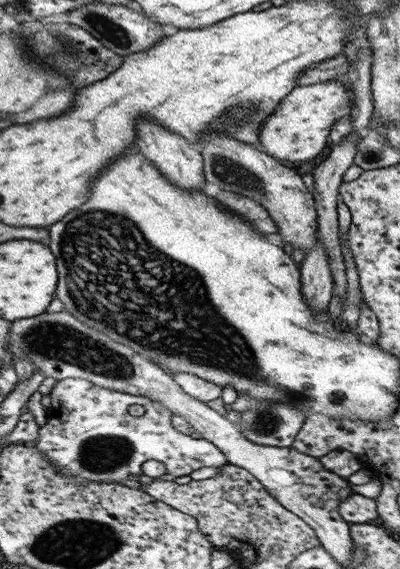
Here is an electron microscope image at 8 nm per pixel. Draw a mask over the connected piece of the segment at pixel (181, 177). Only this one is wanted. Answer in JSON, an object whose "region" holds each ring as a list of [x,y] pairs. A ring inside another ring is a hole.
{"region":[[[142,120],[136,126],[136,146],[140,148],[142,156],[157,167],[158,172],[174,186],[182,191],[204,191],[204,173],[202,172],[203,160],[194,145],[184,140],[178,134],[170,134],[168,130],[160,128],[152,120]]]}

